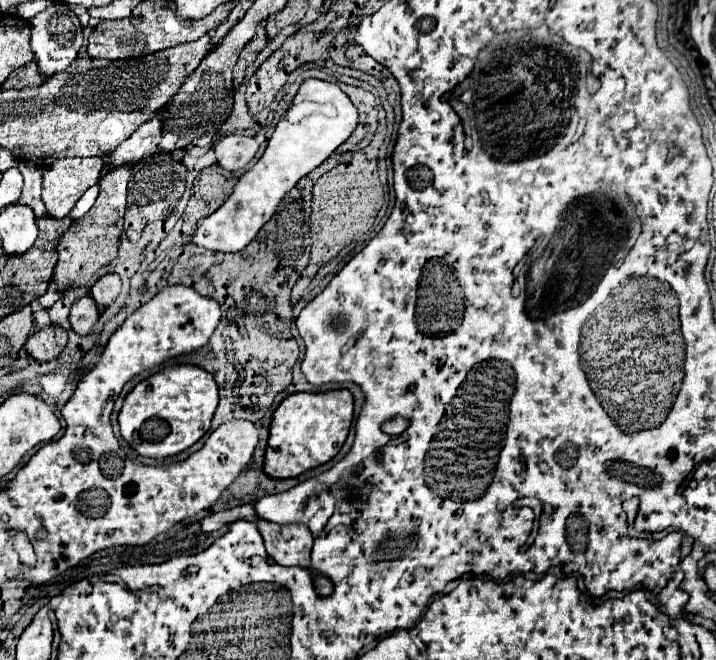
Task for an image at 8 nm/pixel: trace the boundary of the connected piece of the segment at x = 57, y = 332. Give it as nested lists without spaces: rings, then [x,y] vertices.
[[[47,325],[27,339],[25,349],[35,361],[51,361],[59,357],[65,345],[67,345],[67,331],[59,325]]]

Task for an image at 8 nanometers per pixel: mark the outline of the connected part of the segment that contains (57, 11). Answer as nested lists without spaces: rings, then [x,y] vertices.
[[[65,3],[49,5],[45,11],[37,13],[29,21],[29,25],[31,25],[31,31],[33,31],[31,47],[33,47],[33,53],[37,57],[39,71],[45,77],[67,69],[75,61],[75,57],[77,57],[77,53],[81,49],[81,43],[83,43],[83,39],[81,39],[81,23],[79,23],[77,17],[73,17],[73,11]]]

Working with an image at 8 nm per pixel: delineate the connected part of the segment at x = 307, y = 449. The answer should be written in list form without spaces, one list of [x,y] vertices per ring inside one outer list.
[[[347,389],[327,393],[293,393],[273,413],[263,471],[271,479],[289,479],[333,459],[353,421],[353,395]]]

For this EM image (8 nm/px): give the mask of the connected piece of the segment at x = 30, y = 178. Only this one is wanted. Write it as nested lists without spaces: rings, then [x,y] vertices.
[[[21,161],[19,171],[23,173],[23,189],[19,200],[13,204],[33,207],[37,218],[47,216],[45,205],[41,201],[41,169],[31,161]]]

